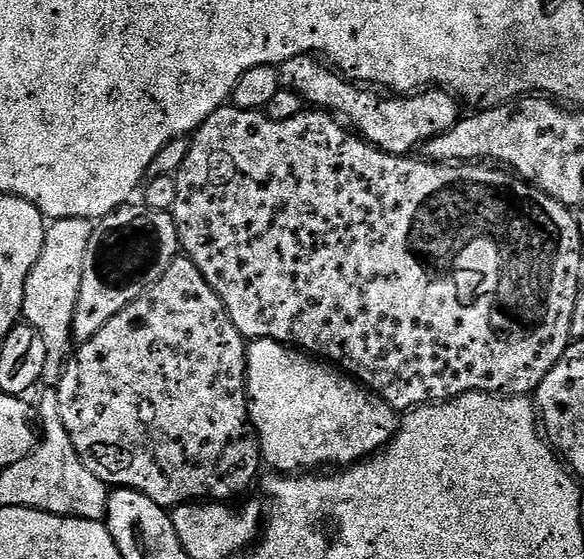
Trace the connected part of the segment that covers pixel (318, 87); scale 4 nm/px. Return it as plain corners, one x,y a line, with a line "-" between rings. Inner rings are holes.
301,54
282,63
280,73
283,87
296,92
307,107
324,110
347,123
350,121
354,125
351,126
353,133
389,154
413,155
428,140
451,130
460,117
459,99
448,90
427,88
405,96
391,96
355,84
313,54

